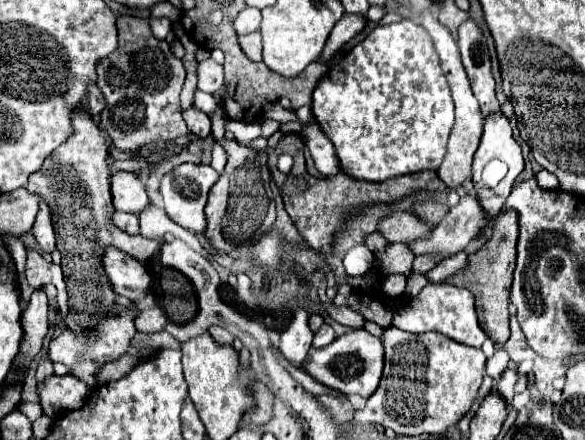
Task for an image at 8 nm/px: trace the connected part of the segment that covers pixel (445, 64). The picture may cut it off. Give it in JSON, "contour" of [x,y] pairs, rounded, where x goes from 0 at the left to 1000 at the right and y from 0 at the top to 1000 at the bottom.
{"contour":[[[718,39],[718,57],[725,57],[725,66],[735,75],[738,93],[742,93],[742,107],[749,116],[749,130],[756,139],[756,157],[766,175],[766,189],[769,189],[769,202],[773,202],[773,225],[776,225],[776,239],[779,239],[779,280],[773,289],[773,302],[769,302],[769,316],[766,316],[766,339],[762,339],[762,352],[759,352],[759,366],[756,375],[749,380],[745,398],[752,402],[752,411],[759,411],[766,425],[786,425],[797,407],[807,402],[807,357],[821,330],[821,311],[824,311],[824,257],[821,257],[821,243],[817,243],[817,230],[814,220],[807,216],[807,202],[803,202],[803,184],[797,175],[797,161],[790,152],[790,139],[786,139],[786,116],[783,116],[783,102],[779,93],[773,89],[769,70],[752,57],[745,43],[738,39]]]}

